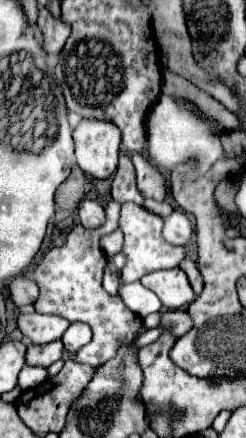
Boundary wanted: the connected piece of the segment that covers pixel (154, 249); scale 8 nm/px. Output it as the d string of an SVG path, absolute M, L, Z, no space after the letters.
M123 203L121 205L121 219L119 219L119 229L125 235L125 245L123 245L123 253L127 257L125 267L121 269L121 281L123 283L133 283L139 281L143 275L157 271L157 269L173 269L181 263L181 259L185 257L185 249L183 247L175 247L171 243L167 243L161 237L161 229L163 229L163 219L151 211L147 211L141 205L135 203Z

